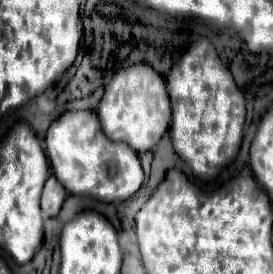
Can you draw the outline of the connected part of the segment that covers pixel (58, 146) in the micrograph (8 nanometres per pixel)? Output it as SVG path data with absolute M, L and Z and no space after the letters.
M69 110L61 114L47 130L45 152L53 174L71 194L85 194L103 202L121 202L131 198L143 184L143 168L137 152L129 144L107 140L93 110Z

